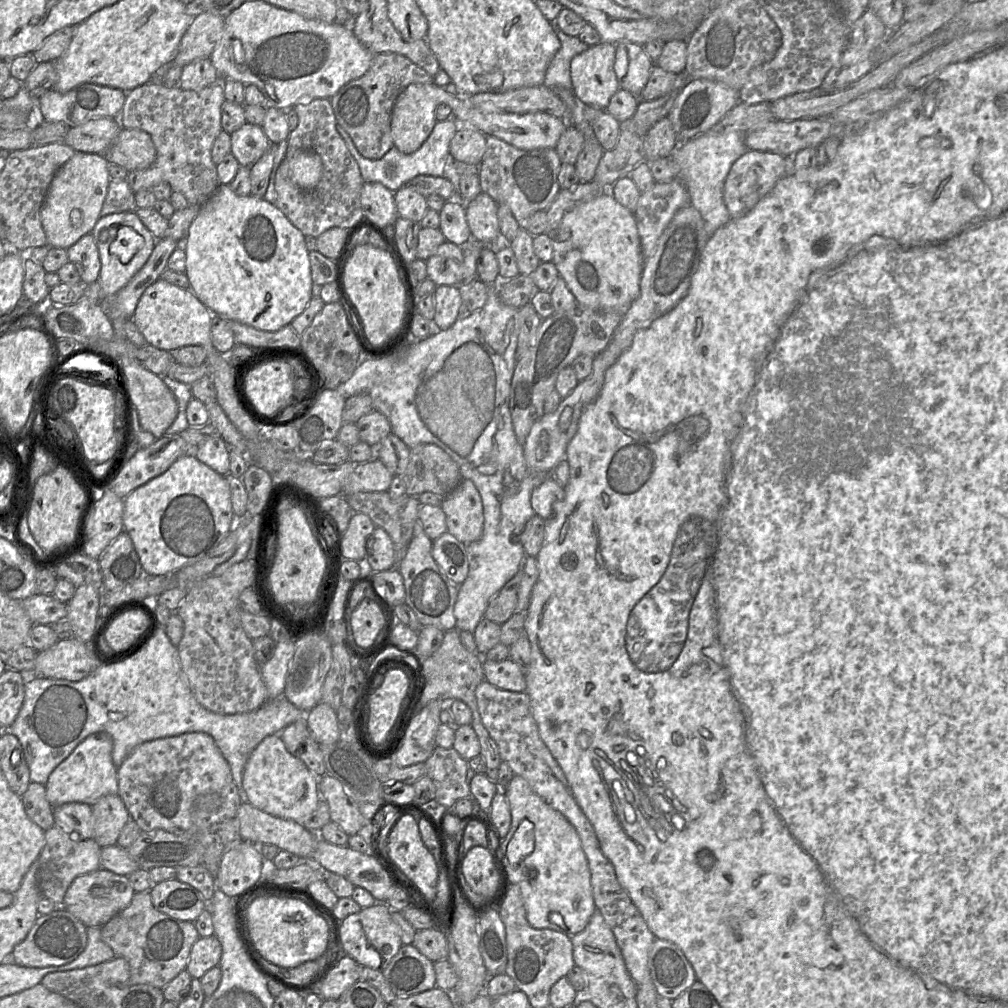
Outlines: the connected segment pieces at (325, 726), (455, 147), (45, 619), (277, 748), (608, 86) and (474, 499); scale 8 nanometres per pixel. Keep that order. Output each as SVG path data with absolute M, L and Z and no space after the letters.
M320 702L307 711L305 723L318 744L332 745L339 741L336 711L328 704Z
M461 127L450 142L451 159L479 165L486 151L486 135L475 128Z
M37 593L22 601L22 604L33 625L53 624L67 616L67 605L58 601L52 594Z
M272 734L265 737L250 754L242 783L251 805L270 815L303 824L320 801L319 777L287 750L279 734Z
M601 41L572 58L572 90L585 104L607 109L611 97L620 89L614 71L615 54L615 44Z
M463 479L443 498L441 508L445 513L447 532L468 545L483 534L483 503L479 491L470 479Z

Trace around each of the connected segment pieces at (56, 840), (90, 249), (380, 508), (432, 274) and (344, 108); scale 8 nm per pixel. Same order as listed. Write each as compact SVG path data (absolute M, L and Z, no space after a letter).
M57 825L46 830L45 846L38 857L40 895L52 900L58 907L62 907L65 893L73 880L101 868L101 849L94 839L83 839L78 834L69 834Z
M91 233L81 237L66 250L69 262L77 268L83 284L90 284L98 280L101 261L97 244Z
M387 491L358 492L346 498L354 512L366 514L376 527L381 527L388 533L395 549L397 567L413 538L422 505L418 498L404 495L393 499Z
M445 241L426 260L427 277L437 286L459 286L464 277L464 256L462 248Z
M397 53L374 55L368 71L345 84L329 100L341 126L352 138L358 152L371 160L381 159L394 143L391 136L391 117L398 96L410 84L433 83L434 77L405 56Z

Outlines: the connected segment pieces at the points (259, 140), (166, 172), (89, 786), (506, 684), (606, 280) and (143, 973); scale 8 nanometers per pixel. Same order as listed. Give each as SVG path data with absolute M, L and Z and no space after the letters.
M246 122L230 134L231 150L240 166L250 167L272 146L261 126Z
M148 82L127 92L118 120L122 128L138 129L148 133L156 149L155 161L145 169L128 172L127 182L134 193L148 189L161 182L168 183L173 191L184 195L191 206L202 205L220 185L211 149L221 127L221 106L226 101L221 82L200 90L168 88L161 82Z
M97 732L80 742L72 753L49 775L46 797L52 806L65 803L92 805L100 797L118 793L117 768L112 759L113 739L107 732Z
M511 659L500 662L483 660L485 681L511 692L526 692L525 669Z
M608 191L569 210L563 216L559 226L549 235L553 246L552 262L576 297L578 304L596 311L626 314L640 295L640 282L644 268L644 256L633 212L621 205Z
M149 891L135 892L127 908L101 927L102 940L130 966L128 983L164 988L186 969L193 944L200 938L194 922L181 921L158 911Z

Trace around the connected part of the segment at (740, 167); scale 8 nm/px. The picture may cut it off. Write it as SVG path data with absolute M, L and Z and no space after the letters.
M748 150L733 163L725 179L724 202L730 218L738 219L748 214L787 174L787 157L771 151Z

